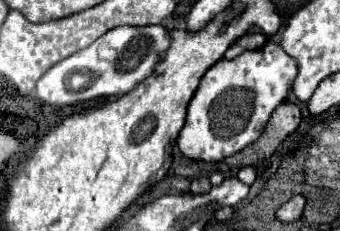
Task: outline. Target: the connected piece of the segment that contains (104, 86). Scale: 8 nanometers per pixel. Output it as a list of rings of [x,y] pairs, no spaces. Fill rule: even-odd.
[[[114,27],[112,31],[106,31],[96,43],[86,47],[84,51],[78,51],[76,55],[70,55],[68,59],[56,63],[50,67],[40,81],[36,83],[36,95],[50,103],[50,105],[72,105],[80,101],[90,101],[96,97],[120,97],[128,91],[132,91],[140,81],[148,79],[156,65],[160,63],[164,51],[170,47],[170,31],[160,27]],[[108,45],[116,51],[114,59],[102,59],[100,47]]]

